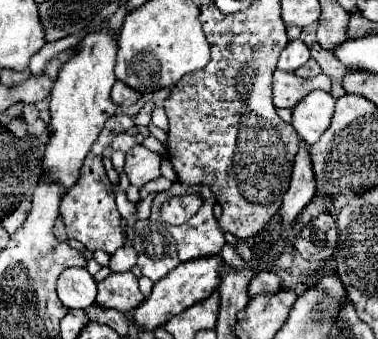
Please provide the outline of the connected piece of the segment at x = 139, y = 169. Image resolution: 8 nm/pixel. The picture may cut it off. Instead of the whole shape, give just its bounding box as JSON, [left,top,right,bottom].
[124,145,162,187]

